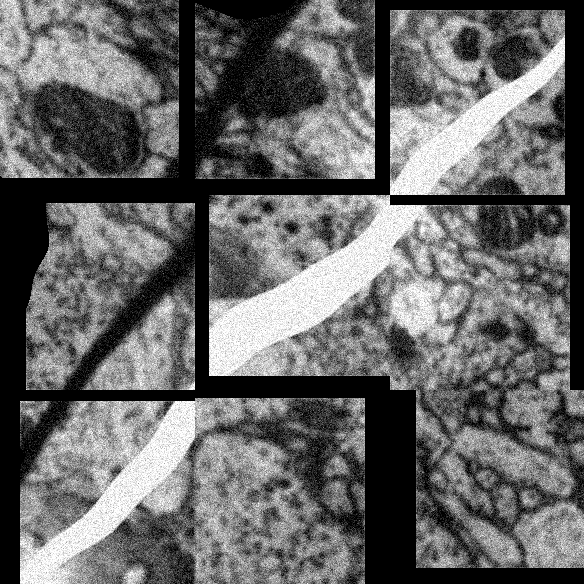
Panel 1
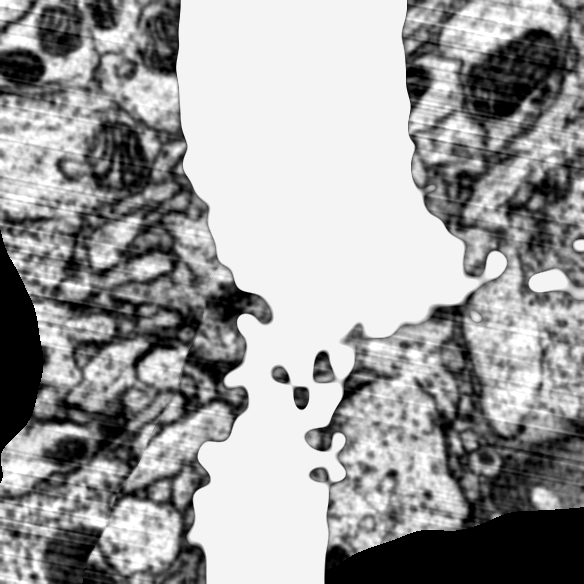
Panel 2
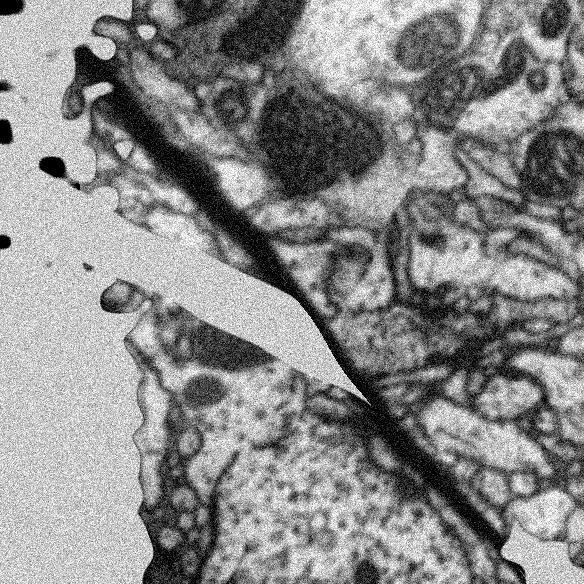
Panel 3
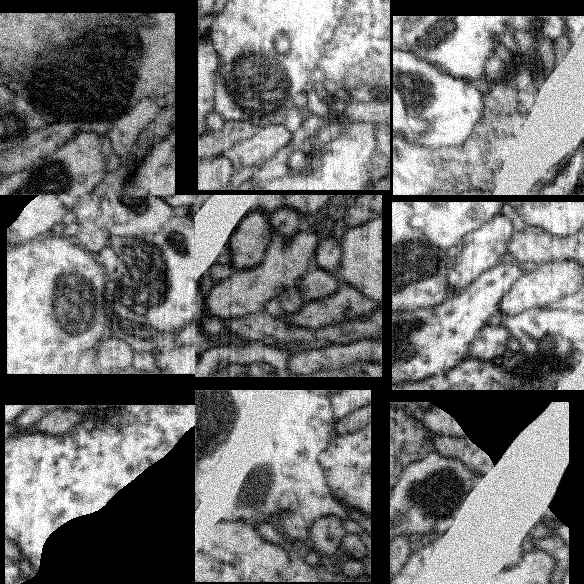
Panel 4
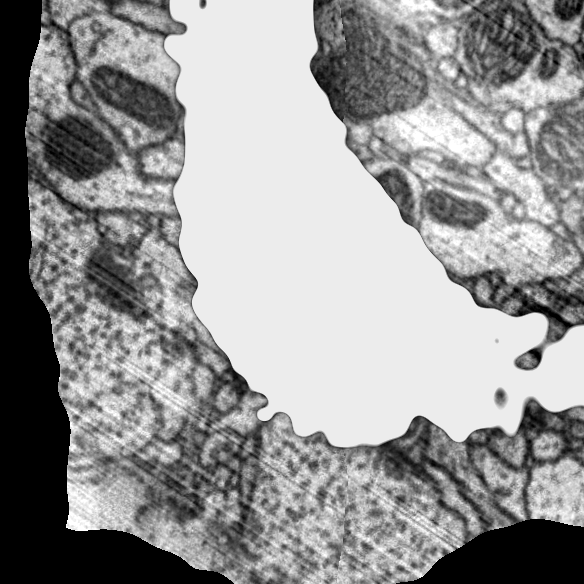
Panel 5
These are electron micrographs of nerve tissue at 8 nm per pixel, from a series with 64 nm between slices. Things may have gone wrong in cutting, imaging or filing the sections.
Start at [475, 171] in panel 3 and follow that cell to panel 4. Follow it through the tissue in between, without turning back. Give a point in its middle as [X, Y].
[252, 151]

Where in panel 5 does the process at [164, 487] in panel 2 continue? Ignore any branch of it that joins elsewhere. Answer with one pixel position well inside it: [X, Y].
[548, 446]

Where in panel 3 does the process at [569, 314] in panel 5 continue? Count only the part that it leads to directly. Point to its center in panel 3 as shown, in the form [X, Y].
[578, 342]

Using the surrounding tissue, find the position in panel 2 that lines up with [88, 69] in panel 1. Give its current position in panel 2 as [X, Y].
[501, 21]

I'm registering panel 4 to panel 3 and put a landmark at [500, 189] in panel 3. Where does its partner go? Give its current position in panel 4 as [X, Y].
[252, 145]

